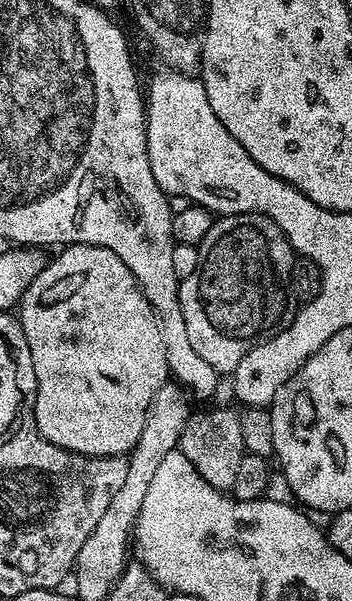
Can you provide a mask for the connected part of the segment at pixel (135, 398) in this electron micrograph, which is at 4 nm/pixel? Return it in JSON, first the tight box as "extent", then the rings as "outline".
{"extent":[17,243,168,456],"outline":[[[72,243],[64,246],[56,259],[52,258],[37,273],[37,277],[29,285],[27,292],[17,304],[17,318],[25,333],[25,341],[29,341],[29,353],[33,357],[33,369],[37,389],[35,390],[35,420],[37,429],[45,441],[57,445],[73,455],[121,455],[126,456],[137,445],[137,437],[141,437],[141,429],[145,426],[145,417],[149,413],[151,403],[159,387],[168,382],[167,354],[161,341],[161,329],[157,325],[157,317],[149,305],[146,295],[133,277],[129,265],[113,253],[113,249],[105,249],[88,243]]]}

